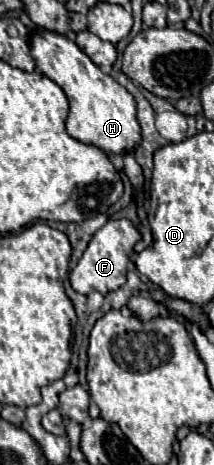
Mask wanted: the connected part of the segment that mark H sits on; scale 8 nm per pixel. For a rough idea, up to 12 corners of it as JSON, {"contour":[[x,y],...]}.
{"contour":[[34,31],[68,97],[70,137],[108,157],[140,145],[134,97],[72,39]]}

